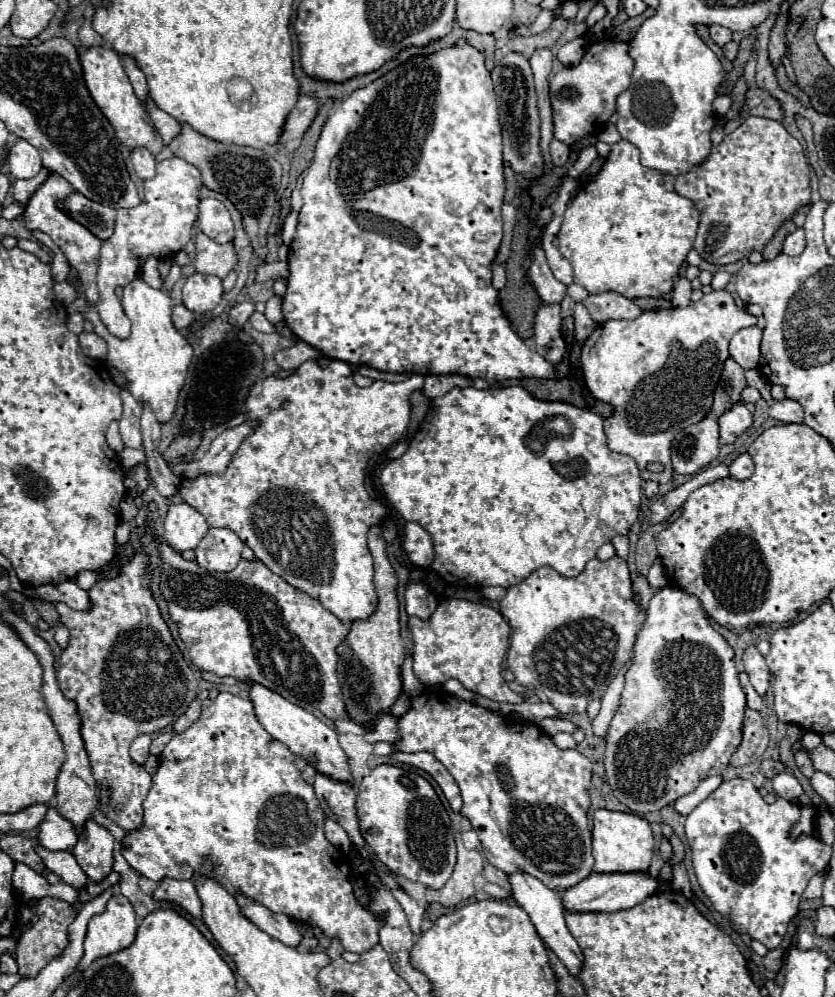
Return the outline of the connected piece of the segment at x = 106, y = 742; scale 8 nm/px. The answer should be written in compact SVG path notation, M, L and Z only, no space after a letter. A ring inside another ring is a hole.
M135 553L133 559L121 567L121 573L115 577L115 579L105 579L105 581L99 581L95 583L93 589L89 589L89 597L91 597L91 611L75 611L71 607L65 607L65 603L55 603L55 609L59 611L61 615L61 623L69 629L71 633L71 639L69 639L69 647L63 651L61 659L59 659L59 671L57 671L57 681L59 681L59 687L63 691L63 695L71 701L77 703L79 707L79 715L81 715L81 735L83 735L83 741L85 741L85 749L89 753L89 759L91 759L91 767L93 767L93 777L99 785L99 809L105 817L109 817L113 823L117 823L121 829L125 829L127 833L129 831L135 831L135 829L141 829L143 825L143 801L151 789L151 775L145 771L143 765L137 765L131 757L129 757L129 745L133 743L135 737L139 737L141 733L155 733L155 731L161 731L163 727L167 725L173 725L189 707L189 703L197 697L197 675L195 671L185 663L181 651L177 649L171 633L169 633L169 627L167 623L161 619L161 613L159 613L159 607L149 591L149 579L151 579L151 573L147 569L147 557L143 553Z

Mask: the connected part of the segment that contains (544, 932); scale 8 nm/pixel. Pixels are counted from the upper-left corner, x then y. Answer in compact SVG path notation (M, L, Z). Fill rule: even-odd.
M523 873L509 875L509 881L513 885L513 895L511 897L527 911L527 915L529 915L531 923L535 925L537 933L541 935L541 939L555 951L555 955L565 963L565 967L569 969L571 975L579 975L581 963L583 963L583 953L581 953L577 941L571 937L569 929L565 925L565 911L561 911L563 905L561 905L559 895L553 889L545 887L539 879L535 879L535 877L527 875L527 873L525 875Z

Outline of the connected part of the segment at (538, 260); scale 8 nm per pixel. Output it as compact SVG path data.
M537 247L533 253L533 261L529 265L529 279L545 305L553 305L553 303L559 305L563 301L567 287L561 281L557 281L555 275L551 273L541 247Z

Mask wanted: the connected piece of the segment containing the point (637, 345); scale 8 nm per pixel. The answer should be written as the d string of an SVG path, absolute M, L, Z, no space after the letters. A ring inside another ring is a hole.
M711 291L697 303L689 303L687 307L671 307L657 311L643 311L637 319L631 321L605 321L597 325L597 329L587 337L581 351L581 369L585 387L589 393L613 407L613 415L605 419L605 435L609 441L609 449L617 453L625 453L635 459L641 479L669 483L673 477L669 445L675 433L685 427L699 423L707 417L713 403L713 393L717 381L723 371L723 363L729 357L729 341L731 337L745 327L757 323L757 317L749 315L745 309L739 309L729 291ZM659 461L663 465L661 473L649 473L645 469L647 463Z

